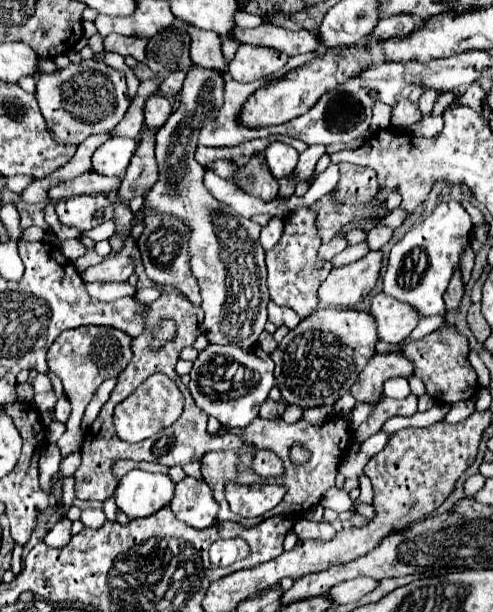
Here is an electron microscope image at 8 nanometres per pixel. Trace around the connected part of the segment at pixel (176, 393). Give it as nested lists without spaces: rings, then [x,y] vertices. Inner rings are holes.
[[[155,373],[148,377],[127,399],[121,401],[121,403],[115,407],[113,425],[117,427],[117,435],[119,435],[123,441],[127,441],[127,443],[137,443],[137,441],[143,441],[143,439],[147,439],[147,437],[153,437],[153,435],[159,433],[161,429],[165,429],[165,427],[169,427],[173,421],[177,421],[177,417],[181,415],[184,405],[185,399],[176,383],[165,374]]]

